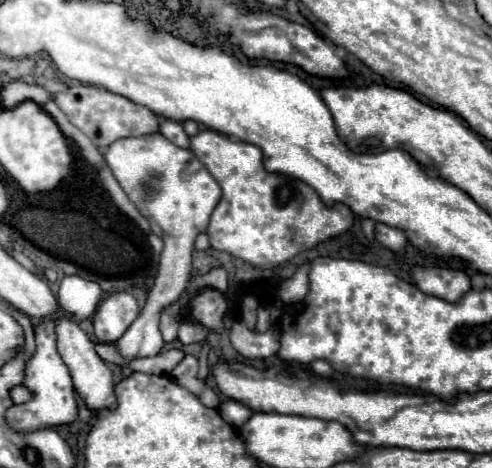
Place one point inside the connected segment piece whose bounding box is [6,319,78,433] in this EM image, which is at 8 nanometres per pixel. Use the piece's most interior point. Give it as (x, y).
(53, 403)

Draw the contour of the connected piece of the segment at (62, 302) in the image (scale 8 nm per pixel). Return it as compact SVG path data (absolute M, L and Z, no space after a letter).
M70 275L60 281L58 307L76 321L90 319L100 301L102 301L102 289L98 283L86 281L78 275Z

